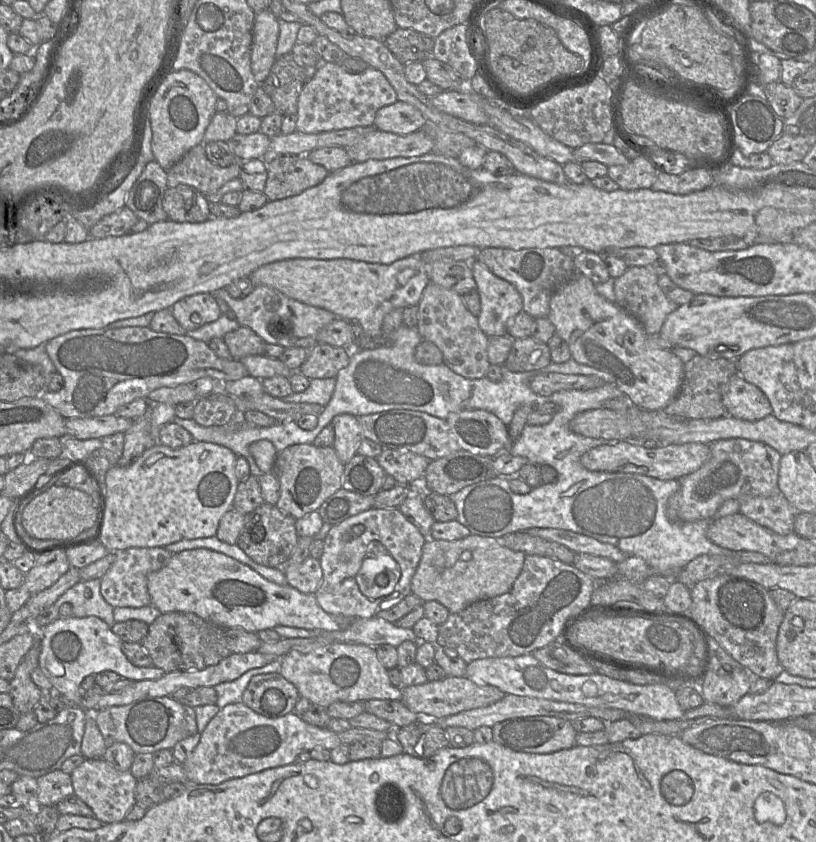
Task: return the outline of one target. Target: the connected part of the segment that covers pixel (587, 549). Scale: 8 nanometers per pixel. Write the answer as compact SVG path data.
M531 528L526 530L532 536L541 537L547 541L559 543L575 554L590 554L608 558L616 563L622 562L628 556L617 547L600 542L592 537L570 530L556 528Z

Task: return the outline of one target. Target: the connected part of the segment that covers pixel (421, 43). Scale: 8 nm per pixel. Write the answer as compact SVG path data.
M397 27L385 40L385 44L402 63L423 61L432 56L434 39L411 28Z

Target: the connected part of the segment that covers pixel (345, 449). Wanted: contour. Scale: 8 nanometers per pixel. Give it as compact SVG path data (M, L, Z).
M351 414L336 415L331 422L335 439L333 447L340 461L345 465L357 454L357 449L364 435L358 418Z

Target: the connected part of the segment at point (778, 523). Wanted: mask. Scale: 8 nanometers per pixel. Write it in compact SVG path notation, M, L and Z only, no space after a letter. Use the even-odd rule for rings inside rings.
M783 493L770 497L741 497L739 513L779 535L792 532L797 511Z

